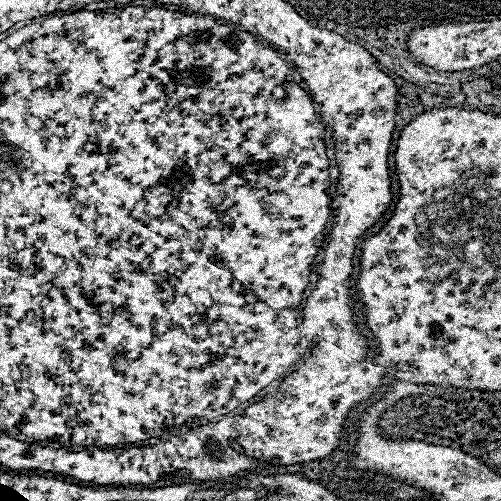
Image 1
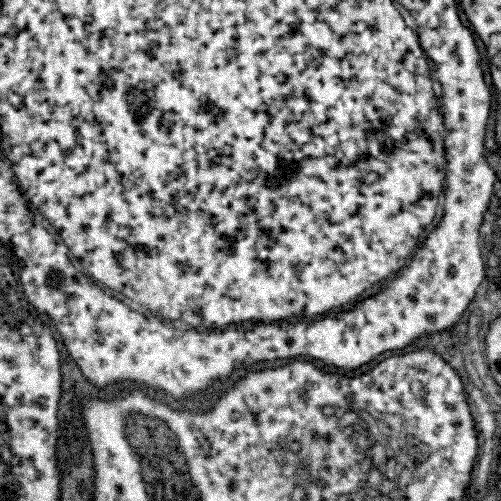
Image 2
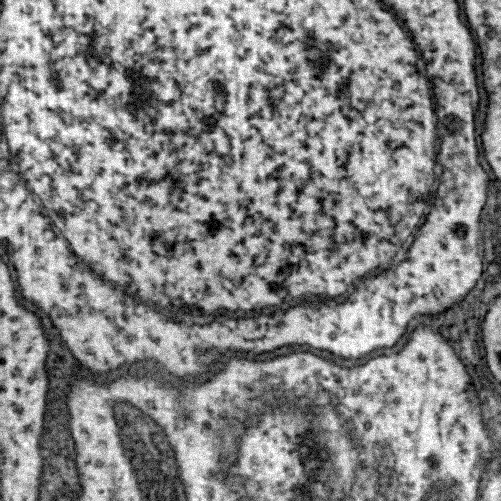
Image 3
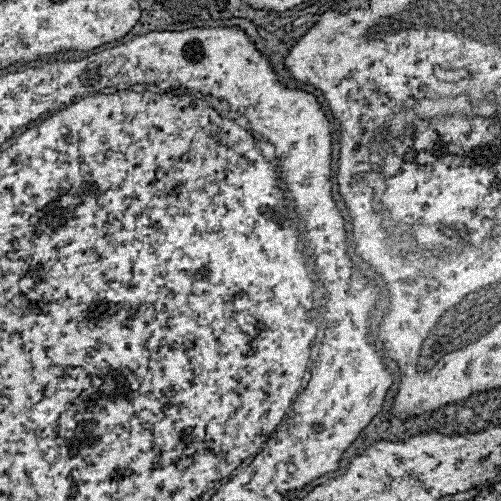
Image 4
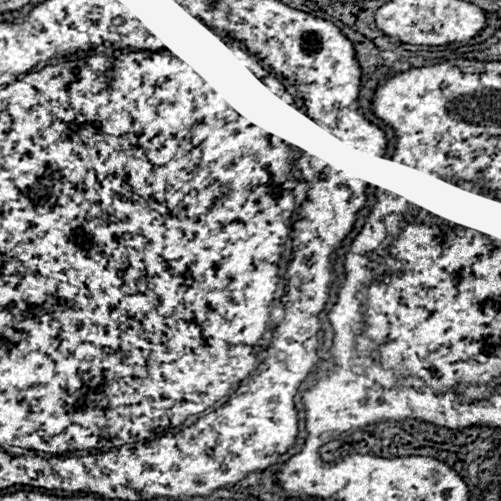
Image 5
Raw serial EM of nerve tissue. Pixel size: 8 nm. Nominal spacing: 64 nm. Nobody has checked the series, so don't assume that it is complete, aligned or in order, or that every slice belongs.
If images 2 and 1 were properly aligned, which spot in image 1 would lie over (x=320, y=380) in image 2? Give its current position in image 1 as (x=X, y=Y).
(x=385, y=231)

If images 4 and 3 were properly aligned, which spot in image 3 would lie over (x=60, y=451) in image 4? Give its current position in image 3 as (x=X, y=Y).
(x=87, y=27)

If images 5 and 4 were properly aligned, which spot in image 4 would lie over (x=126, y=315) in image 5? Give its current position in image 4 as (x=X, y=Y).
(x=176, y=346)

